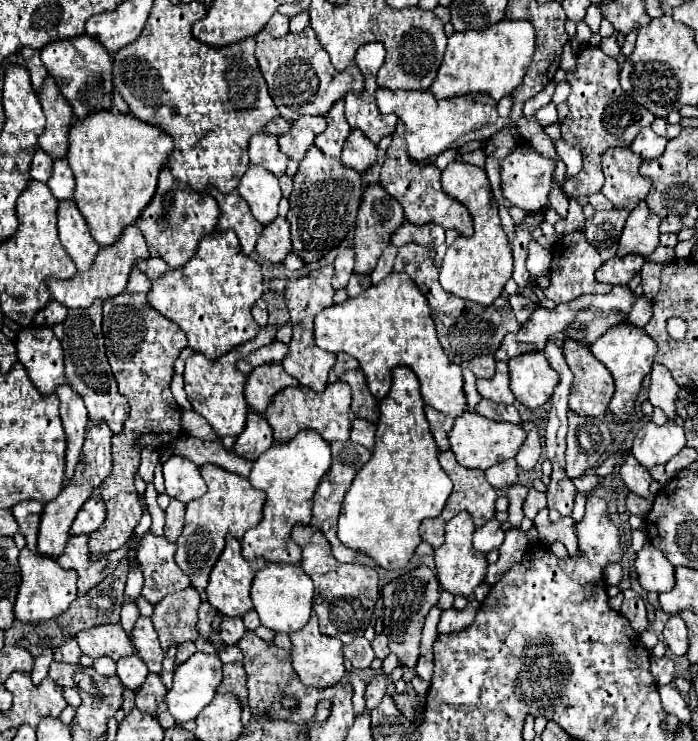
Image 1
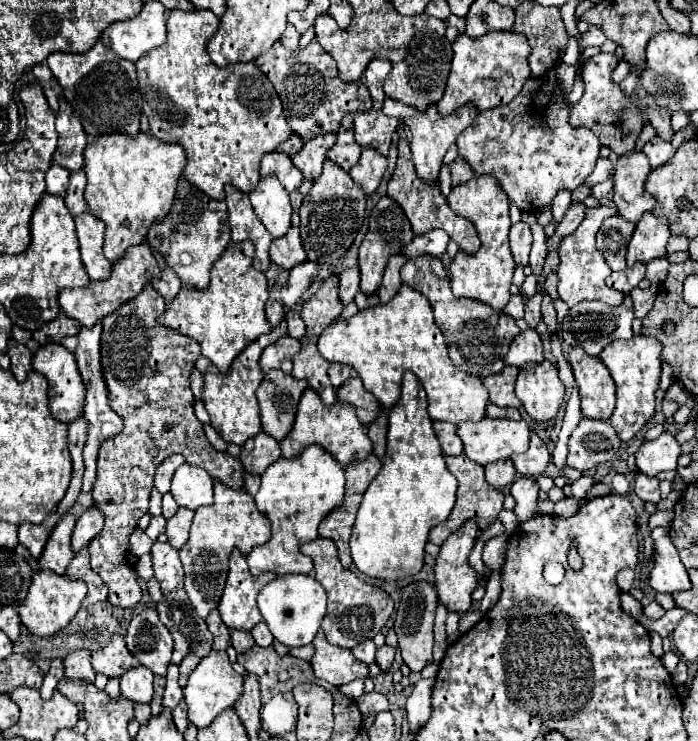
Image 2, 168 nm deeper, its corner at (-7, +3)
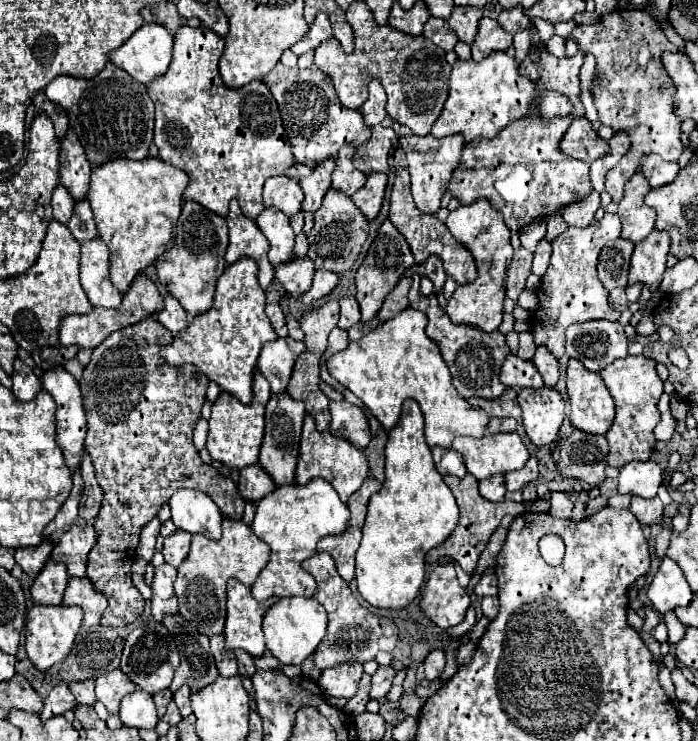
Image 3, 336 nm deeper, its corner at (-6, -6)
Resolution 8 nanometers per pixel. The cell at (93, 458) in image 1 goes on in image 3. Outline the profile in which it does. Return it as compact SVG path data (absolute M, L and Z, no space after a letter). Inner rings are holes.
M48 559L46 565L42 567L42 571L38 573L38 577L34 579L34 585L30 587L34 603L40 603L40 605L62 603L66 583L68 583L66 565L54 561L54 559Z

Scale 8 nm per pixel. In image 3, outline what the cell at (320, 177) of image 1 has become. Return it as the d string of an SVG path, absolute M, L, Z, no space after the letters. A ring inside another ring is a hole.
M330 189L322 201L322 207L314 213L314 227L306 233L306 237L308 237L308 257L314 261L316 269L344 273L354 265L368 237L368 221L366 217L362 217L362 211L354 205L354 201L346 197L346 193Z

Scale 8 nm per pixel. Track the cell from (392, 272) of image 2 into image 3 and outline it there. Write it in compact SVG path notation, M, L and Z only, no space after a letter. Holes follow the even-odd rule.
M404 277L404 279L398 281L398 285L390 291L390 297L386 297L382 309L378 311L378 319L380 319L380 321L388 321L388 319L392 319L396 313L400 313L402 309L408 307L408 297L406 297L406 293L408 293L408 289L410 289L410 283L412 283L412 279L410 279L410 277Z

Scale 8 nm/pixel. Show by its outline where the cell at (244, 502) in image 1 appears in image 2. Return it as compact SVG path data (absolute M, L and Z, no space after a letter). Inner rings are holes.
M215 480L215 504L195 510L189 540L185 548L179 550L179 558L185 568L185 592L203 620L221 600L229 572L229 554L237 548L243 556L247 556L255 546L261 546L271 538L269 530L267 518L255 508L253 496L223 488L223 484Z

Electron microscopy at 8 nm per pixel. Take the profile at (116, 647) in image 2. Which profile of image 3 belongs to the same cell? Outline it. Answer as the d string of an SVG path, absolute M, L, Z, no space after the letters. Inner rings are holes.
M114 669L110 673L104 673L96 679L96 697L102 701L108 709L108 713L118 713L120 699L128 693L138 689L120 669Z

